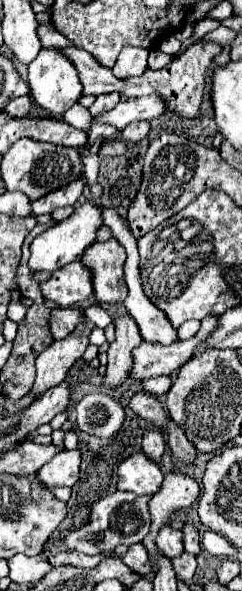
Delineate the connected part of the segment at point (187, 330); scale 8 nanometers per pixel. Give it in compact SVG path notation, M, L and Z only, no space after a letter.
M188 320L188 322L184 322L184 324L178 328L178 340L190 338L198 328L200 328L200 322L198 322L198 320Z

